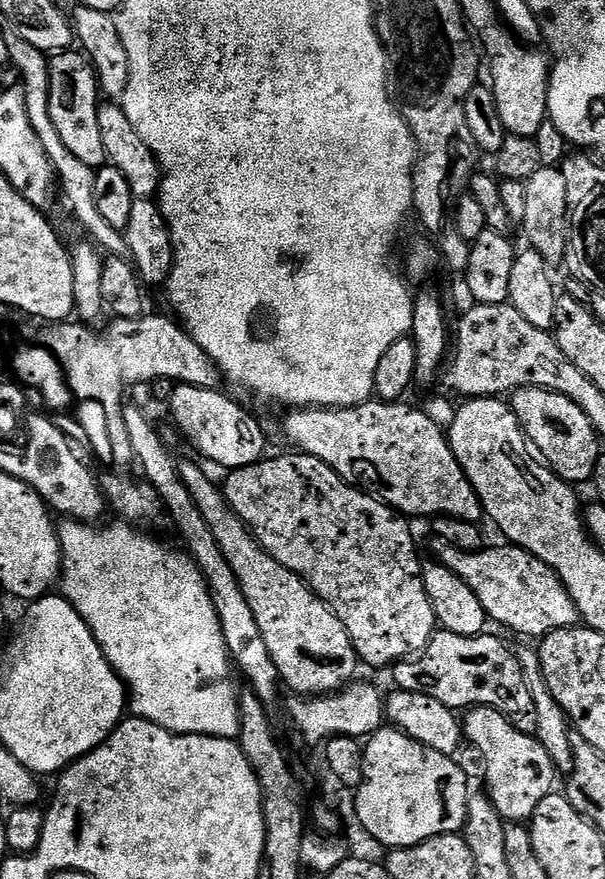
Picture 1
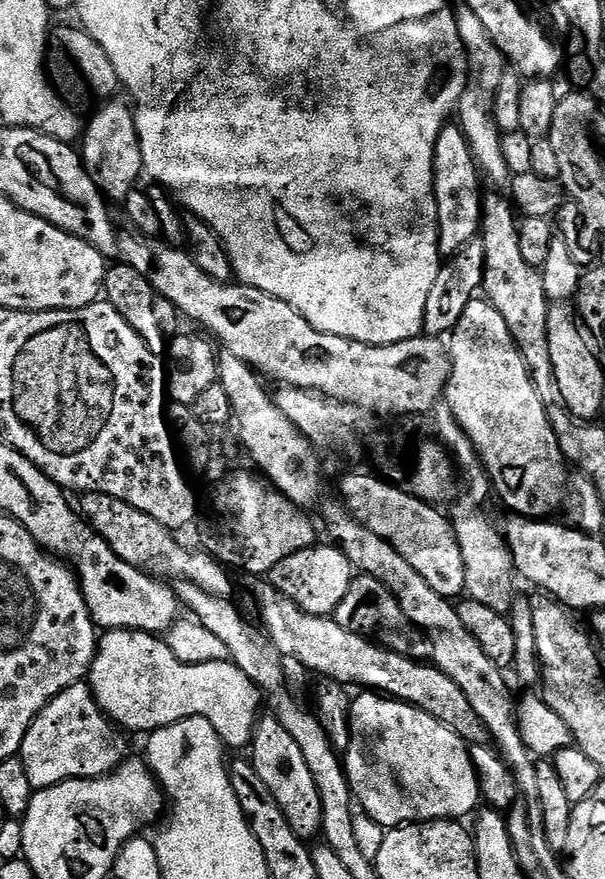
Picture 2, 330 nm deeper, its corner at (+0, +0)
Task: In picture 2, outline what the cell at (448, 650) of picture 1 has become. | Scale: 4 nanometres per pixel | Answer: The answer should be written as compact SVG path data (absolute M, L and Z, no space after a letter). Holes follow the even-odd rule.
M363 574L357 575L353 579L350 590L346 590L346 598L335 610L334 619L342 630L350 630L359 636L367 636L369 640L375 640L376 643L394 650L403 656L413 658L424 658L429 655L429 643L422 635L419 628L412 624L410 618L402 612L402 607L395 598L374 578Z

